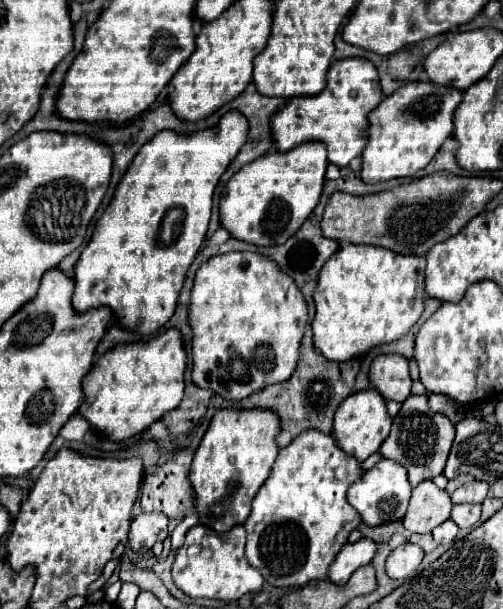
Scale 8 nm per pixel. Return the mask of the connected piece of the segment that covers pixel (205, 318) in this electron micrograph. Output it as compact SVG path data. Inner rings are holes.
M228 252L220 256L212 256L206 260L194 278L192 298L190 298L190 326L194 330L194 344L192 344L192 380L196 386L208 388L226 400L242 400L264 386L284 382L292 376L298 356L300 344L304 338L304 330L308 324L308 302L298 284L282 272L282 268L270 258L260 252ZM240 358L246 362L246 374L238 382L230 376L232 360Z

